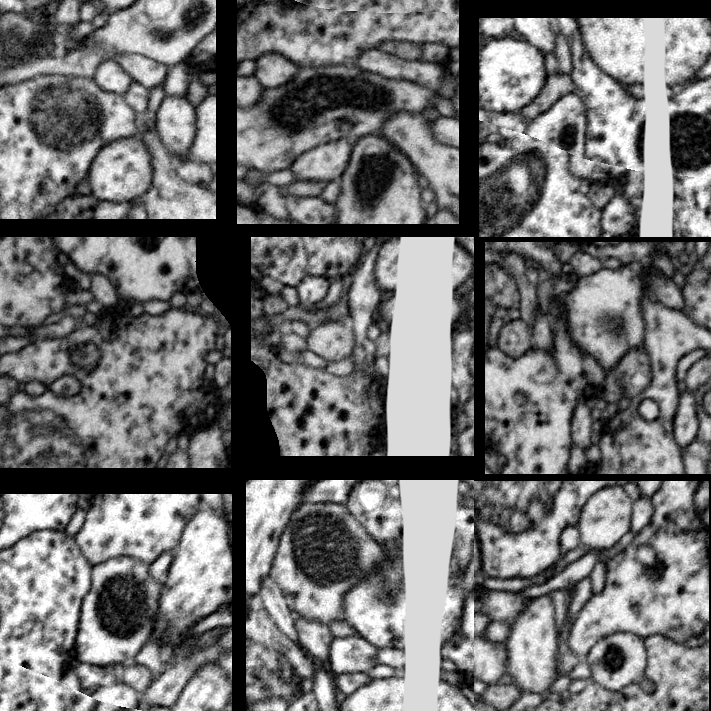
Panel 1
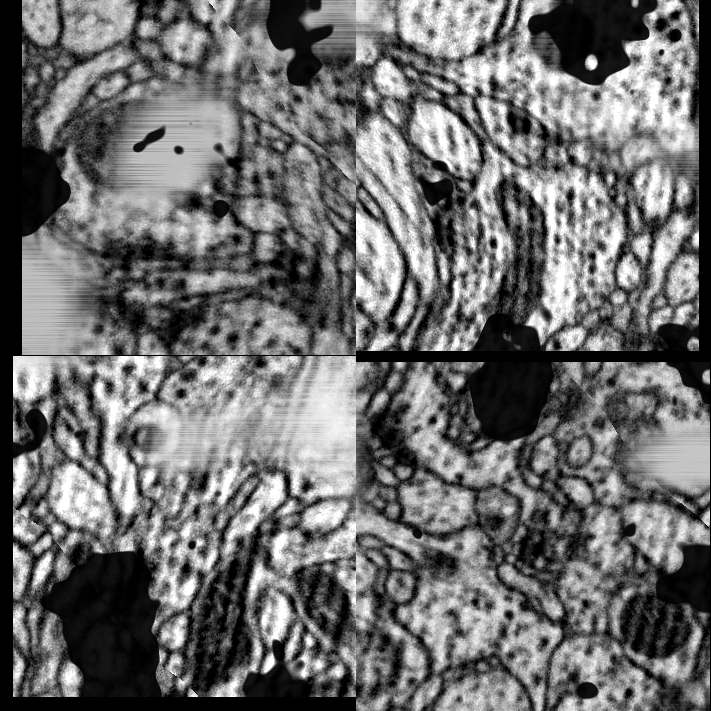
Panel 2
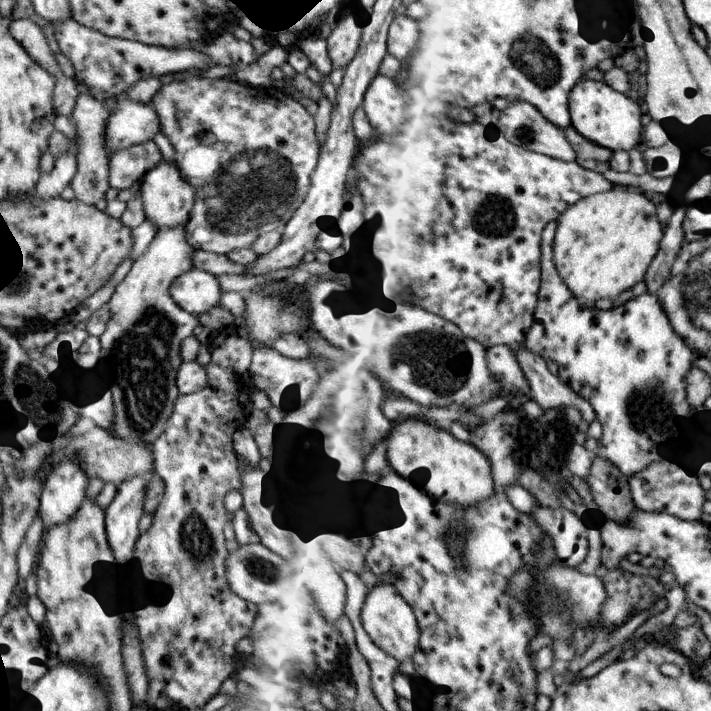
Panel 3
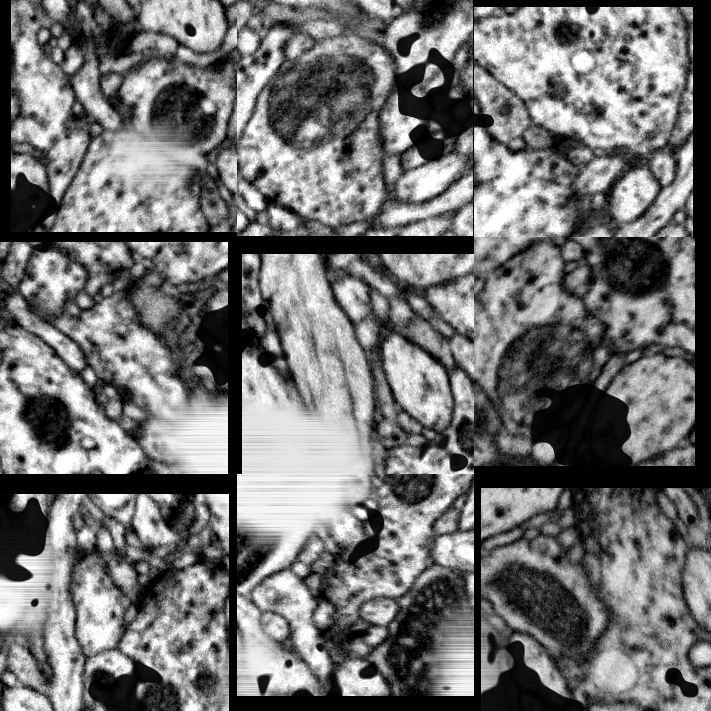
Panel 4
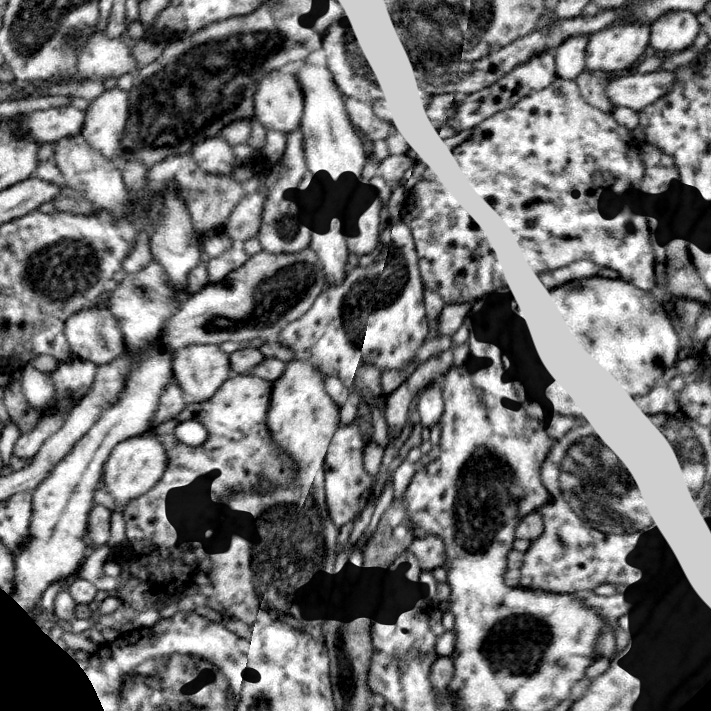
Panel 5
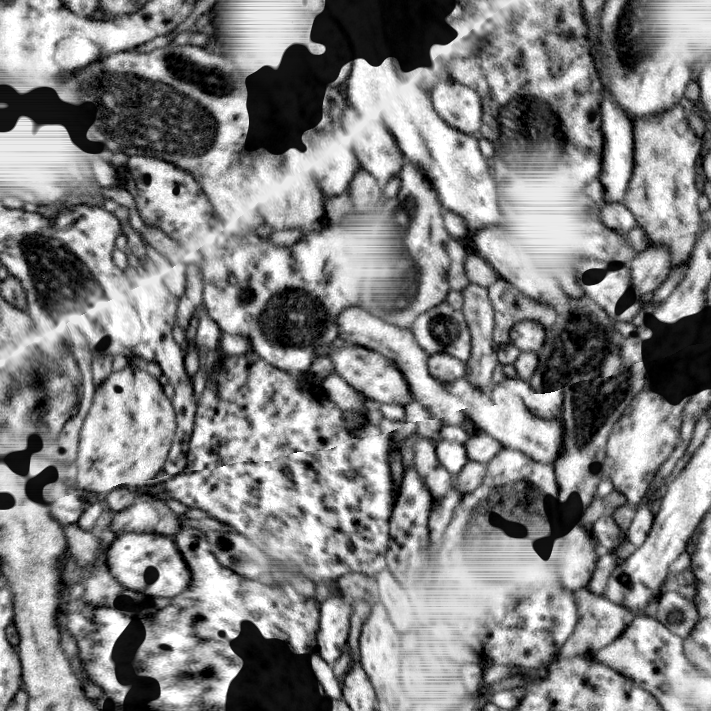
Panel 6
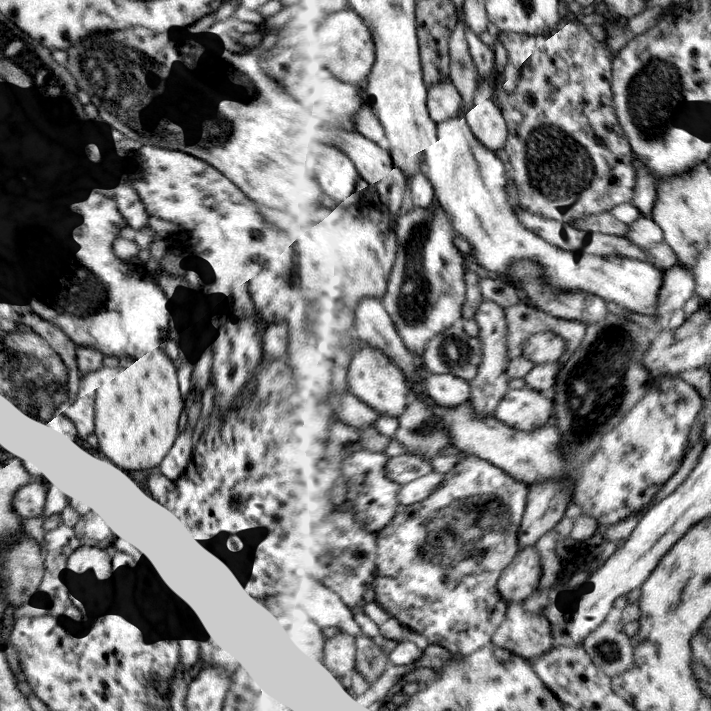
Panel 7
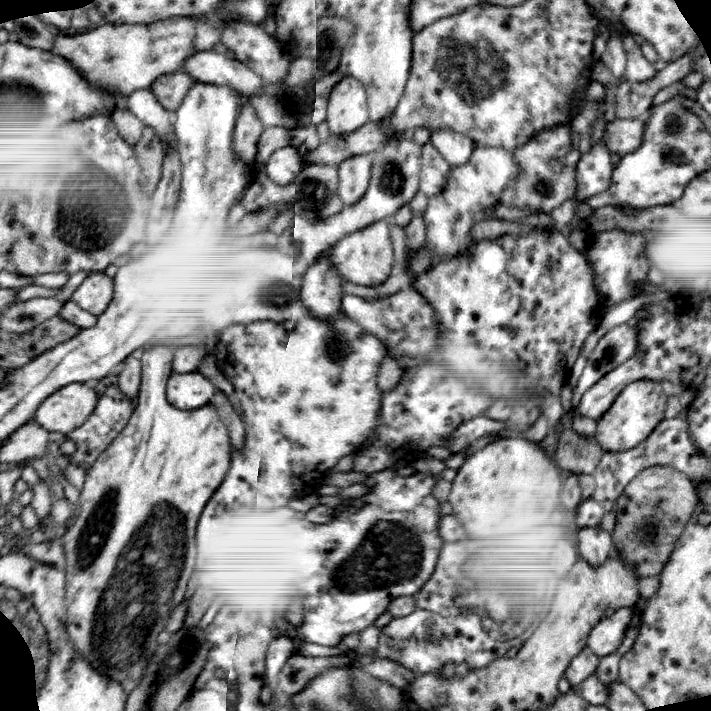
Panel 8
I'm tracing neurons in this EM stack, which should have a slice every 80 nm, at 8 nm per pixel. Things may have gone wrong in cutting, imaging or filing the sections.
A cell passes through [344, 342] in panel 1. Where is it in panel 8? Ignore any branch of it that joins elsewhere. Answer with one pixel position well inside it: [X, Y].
[620, 137]

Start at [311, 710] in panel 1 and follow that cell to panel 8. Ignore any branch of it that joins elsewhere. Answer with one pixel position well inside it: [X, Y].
[594, 544]

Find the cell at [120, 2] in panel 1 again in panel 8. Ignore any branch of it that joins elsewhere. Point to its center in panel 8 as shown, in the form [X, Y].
[365, 257]

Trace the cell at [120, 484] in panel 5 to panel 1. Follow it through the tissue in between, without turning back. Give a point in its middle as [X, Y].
[605, 518]

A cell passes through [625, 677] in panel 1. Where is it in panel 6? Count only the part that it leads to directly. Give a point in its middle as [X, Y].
[460, 107]

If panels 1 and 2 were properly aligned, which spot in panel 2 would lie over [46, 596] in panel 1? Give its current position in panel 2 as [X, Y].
[605, 683]

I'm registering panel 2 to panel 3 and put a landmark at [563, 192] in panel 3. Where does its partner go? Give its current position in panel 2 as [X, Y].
[483, 62]

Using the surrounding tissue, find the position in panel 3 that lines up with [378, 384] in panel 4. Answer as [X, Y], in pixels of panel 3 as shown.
[643, 105]

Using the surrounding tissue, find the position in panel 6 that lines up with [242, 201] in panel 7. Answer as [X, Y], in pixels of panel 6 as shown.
[209, 215]

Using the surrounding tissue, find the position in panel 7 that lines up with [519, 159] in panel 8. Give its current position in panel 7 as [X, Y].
[362, 546]

